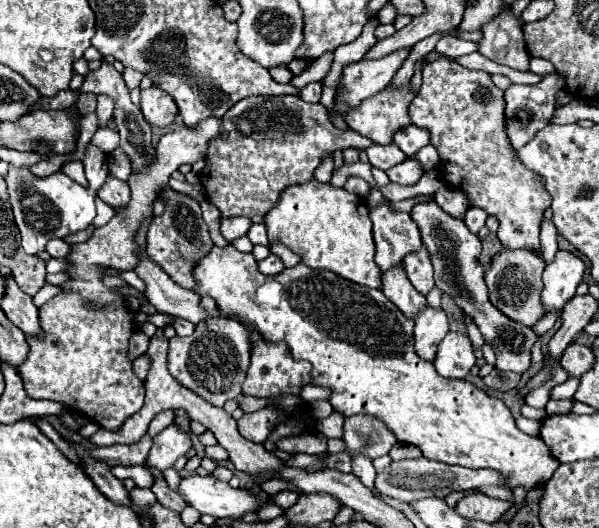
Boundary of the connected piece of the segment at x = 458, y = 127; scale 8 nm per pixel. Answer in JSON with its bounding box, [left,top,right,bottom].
[408,59,552,251]

